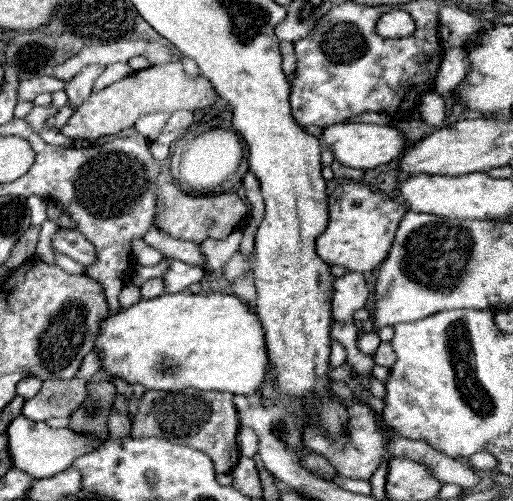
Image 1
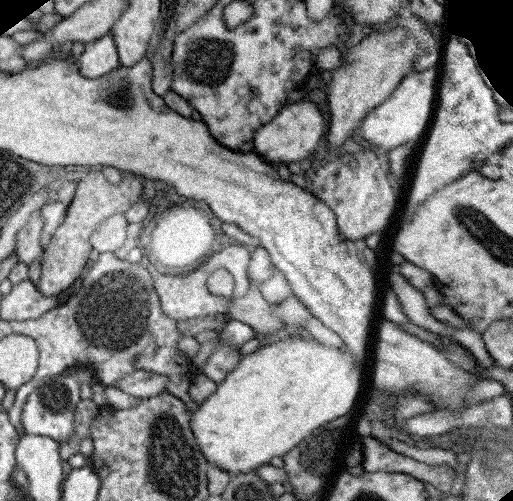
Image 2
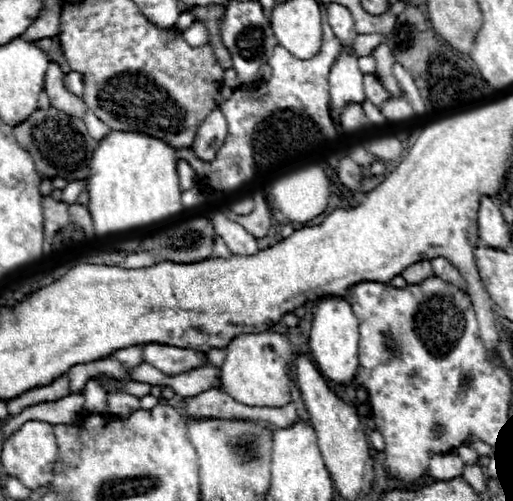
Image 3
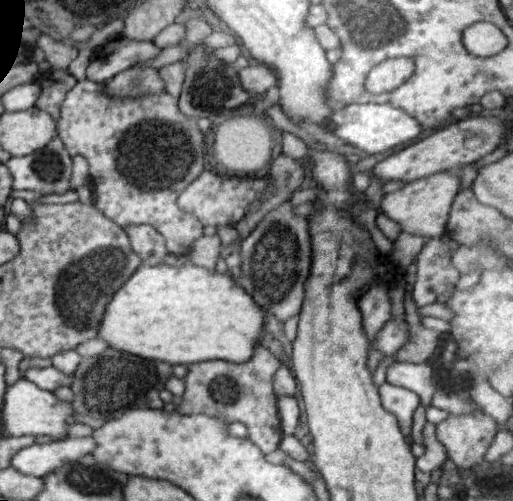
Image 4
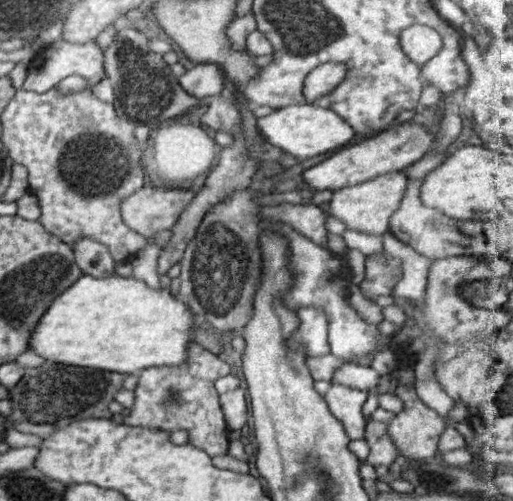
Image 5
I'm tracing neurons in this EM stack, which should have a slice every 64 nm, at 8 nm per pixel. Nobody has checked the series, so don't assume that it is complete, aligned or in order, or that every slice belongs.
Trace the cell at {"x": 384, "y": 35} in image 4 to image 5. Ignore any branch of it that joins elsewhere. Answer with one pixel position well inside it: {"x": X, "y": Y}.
{"x": 328, "y": 13}

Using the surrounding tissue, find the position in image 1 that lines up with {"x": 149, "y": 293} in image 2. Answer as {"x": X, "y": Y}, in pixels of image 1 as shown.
{"x": 151, "y": 192}

